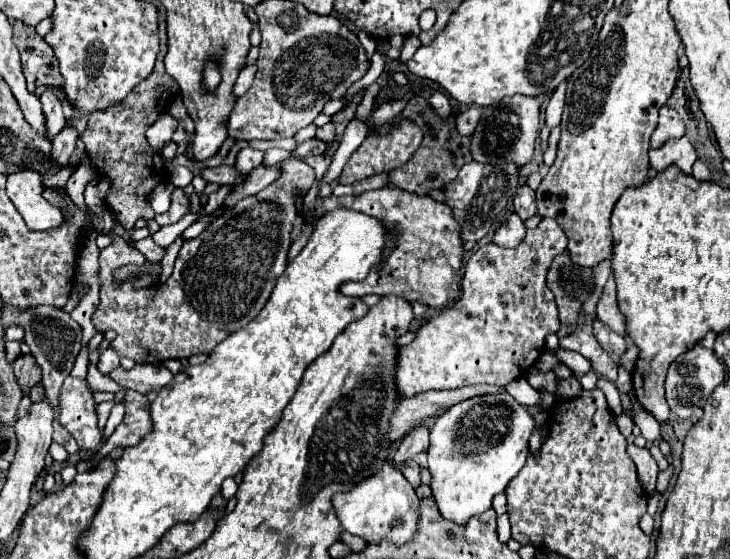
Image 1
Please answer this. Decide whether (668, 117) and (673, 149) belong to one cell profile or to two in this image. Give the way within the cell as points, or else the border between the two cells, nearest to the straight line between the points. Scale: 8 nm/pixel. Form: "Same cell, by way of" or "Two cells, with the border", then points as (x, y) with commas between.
Two cells, with the border (651, 149), (658, 149), (660, 148), (660, 146), (663, 146), (668, 140), (682, 138), (682, 136), (685, 135)

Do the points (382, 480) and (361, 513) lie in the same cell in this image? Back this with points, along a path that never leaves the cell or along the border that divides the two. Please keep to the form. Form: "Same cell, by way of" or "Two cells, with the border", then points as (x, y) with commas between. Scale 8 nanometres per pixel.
Same cell, by way of (369, 496)

